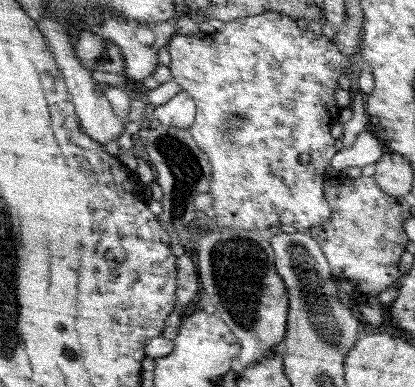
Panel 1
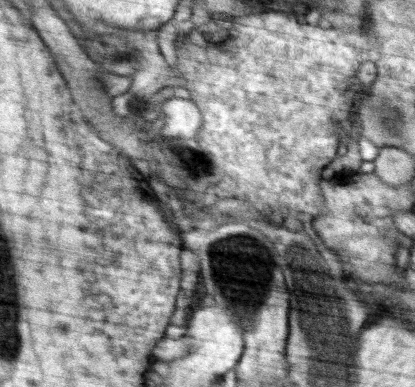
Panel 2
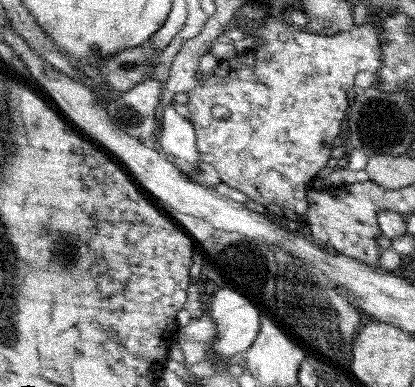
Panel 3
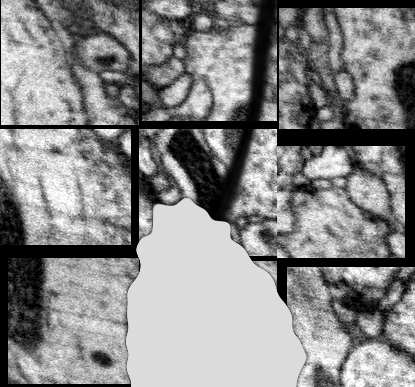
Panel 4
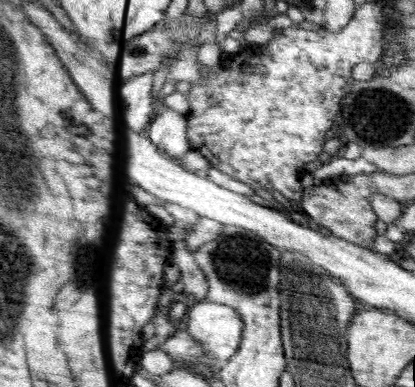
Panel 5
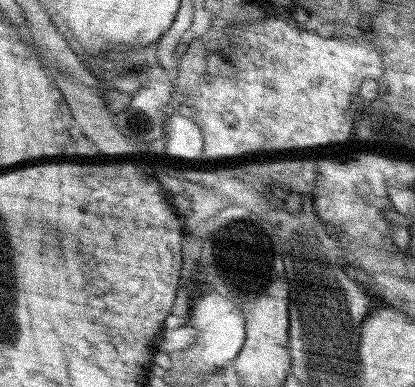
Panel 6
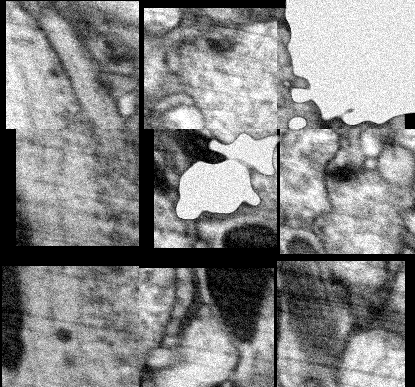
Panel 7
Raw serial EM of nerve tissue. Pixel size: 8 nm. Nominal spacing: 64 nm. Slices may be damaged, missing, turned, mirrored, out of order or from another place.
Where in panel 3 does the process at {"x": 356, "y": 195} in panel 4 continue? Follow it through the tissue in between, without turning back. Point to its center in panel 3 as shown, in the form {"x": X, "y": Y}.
{"x": 393, "y": 172}

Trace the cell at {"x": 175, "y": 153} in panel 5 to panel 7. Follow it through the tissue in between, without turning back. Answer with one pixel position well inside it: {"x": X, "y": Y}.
{"x": 185, "y": 124}

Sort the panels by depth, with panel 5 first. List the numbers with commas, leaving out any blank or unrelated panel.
5, 3, 6, 2, 7, 1, 4

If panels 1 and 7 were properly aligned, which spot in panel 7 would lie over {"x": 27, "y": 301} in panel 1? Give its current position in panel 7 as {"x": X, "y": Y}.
{"x": 29, "y": 308}

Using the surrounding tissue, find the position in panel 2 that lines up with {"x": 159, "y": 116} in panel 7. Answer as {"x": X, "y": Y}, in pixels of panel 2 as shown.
{"x": 153, "y": 109}

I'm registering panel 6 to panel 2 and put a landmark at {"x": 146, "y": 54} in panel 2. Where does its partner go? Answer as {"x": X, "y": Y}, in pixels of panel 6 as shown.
{"x": 146, "y": 68}

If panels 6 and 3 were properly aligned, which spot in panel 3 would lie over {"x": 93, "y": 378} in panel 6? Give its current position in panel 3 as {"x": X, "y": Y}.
{"x": 100, "y": 378}

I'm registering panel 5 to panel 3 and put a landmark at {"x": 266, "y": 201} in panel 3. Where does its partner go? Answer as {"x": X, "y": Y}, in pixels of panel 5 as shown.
{"x": 259, "y": 193}

